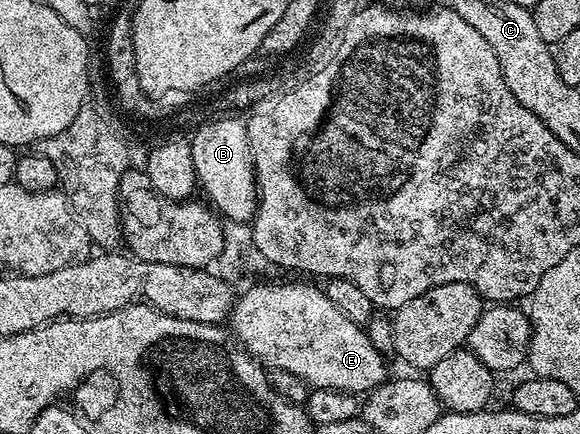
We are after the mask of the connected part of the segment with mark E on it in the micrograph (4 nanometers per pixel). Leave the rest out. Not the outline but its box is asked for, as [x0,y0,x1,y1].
[230,282,386,396]

